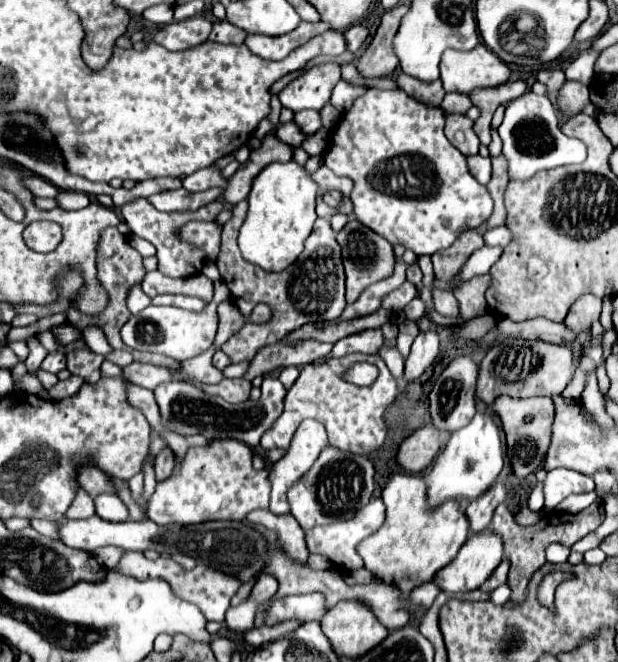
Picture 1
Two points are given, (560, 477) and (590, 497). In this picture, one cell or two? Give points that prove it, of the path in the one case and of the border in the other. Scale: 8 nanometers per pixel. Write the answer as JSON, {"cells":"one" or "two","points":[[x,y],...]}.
{"cells":"two","points":[[557,510],[559,504],[563,500],[565,500],[565,498],[568,498],[569,496],[575,494],[584,494],[585,492],[594,491]]}

